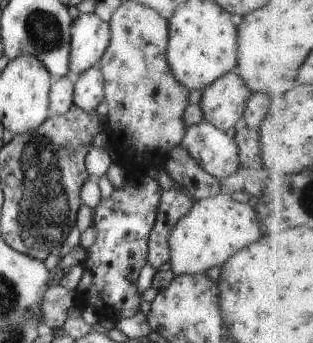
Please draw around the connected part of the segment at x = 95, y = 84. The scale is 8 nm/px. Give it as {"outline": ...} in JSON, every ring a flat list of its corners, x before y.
{"outline":[[99,64,79,75,74,85,73,102,79,109,92,113,104,100,104,76]]}

